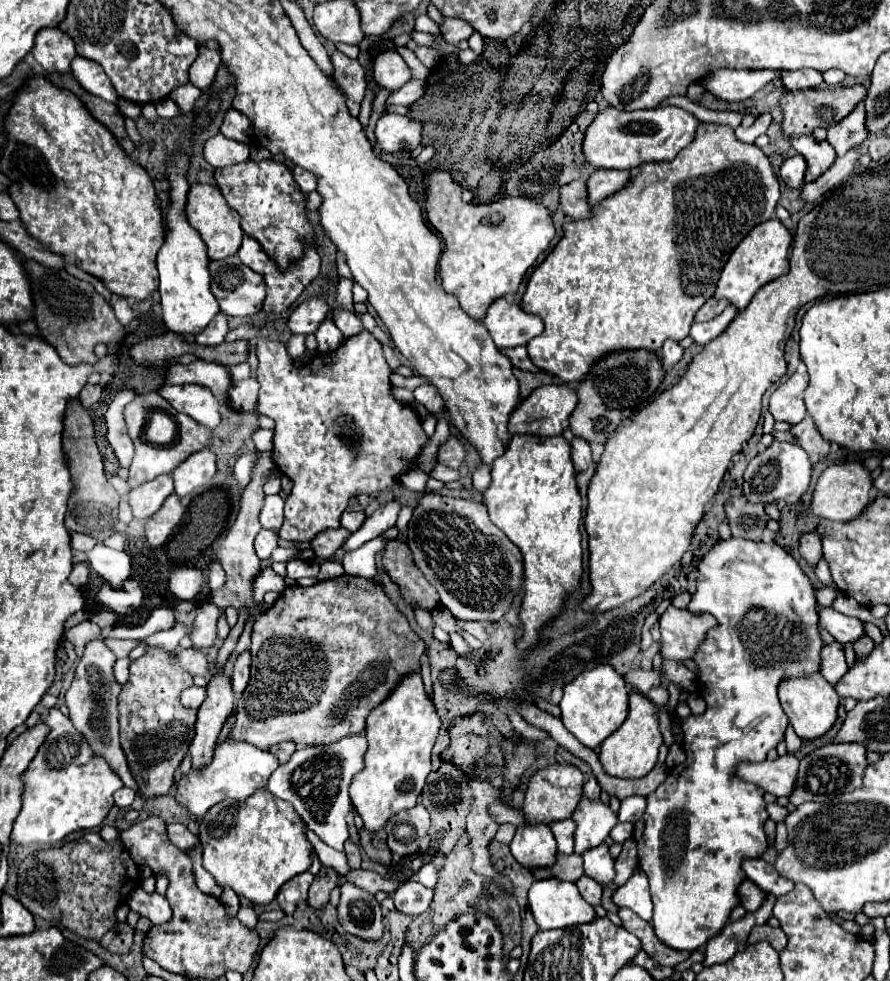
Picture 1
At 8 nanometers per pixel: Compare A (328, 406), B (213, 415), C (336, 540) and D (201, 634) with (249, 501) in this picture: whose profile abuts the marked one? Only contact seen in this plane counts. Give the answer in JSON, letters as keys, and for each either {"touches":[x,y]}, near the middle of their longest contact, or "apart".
{"A":{"touches":[272,460]},"B":"apart","C":"apart","D":{"touches":[214,604]}}

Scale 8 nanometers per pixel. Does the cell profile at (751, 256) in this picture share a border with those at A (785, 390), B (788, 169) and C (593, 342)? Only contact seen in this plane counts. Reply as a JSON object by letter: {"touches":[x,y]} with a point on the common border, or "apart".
{"A":"apart","B":"apart","C":{"touches":[736,248]}}

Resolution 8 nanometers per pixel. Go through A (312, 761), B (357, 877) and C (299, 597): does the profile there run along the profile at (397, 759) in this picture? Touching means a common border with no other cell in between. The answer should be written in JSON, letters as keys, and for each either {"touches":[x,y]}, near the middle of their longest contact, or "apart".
{"A":{"touches":[359,771]},"B":"apart","C":{"touches":[387,697]}}

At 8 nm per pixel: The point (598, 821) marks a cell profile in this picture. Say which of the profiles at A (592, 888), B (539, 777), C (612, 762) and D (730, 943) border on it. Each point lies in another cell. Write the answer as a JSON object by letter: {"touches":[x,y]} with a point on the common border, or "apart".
{"A":"apart","B":{"touches":[576,806]},"C":"apart","D":"apart"}

